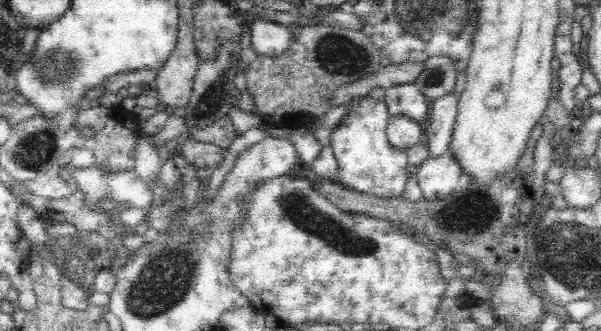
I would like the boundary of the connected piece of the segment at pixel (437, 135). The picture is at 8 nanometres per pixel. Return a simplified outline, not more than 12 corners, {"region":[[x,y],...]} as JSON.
{"region":[[452,88],[432,102],[430,156],[449,152],[457,117]]}

